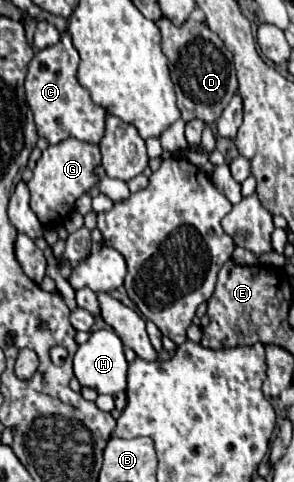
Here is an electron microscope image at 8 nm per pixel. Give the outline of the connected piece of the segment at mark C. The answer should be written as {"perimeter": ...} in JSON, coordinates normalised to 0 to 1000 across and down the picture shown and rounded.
{"perimeter":[[[231,68],[204,73],[204,85],[150,106],[129,106],[88,156],[88,205],[116,234],[116,255],[129,263],[129,280],[150,284],[170,301],[204,297],[211,288],[252,284],[265,293],[333,297],[340,280],[354,280],[354,239],[367,239],[340,218],[306,205],[293,180],[279,180],[259,164],[265,143],[265,106],[245,93]]]}

